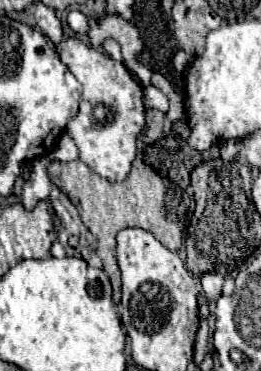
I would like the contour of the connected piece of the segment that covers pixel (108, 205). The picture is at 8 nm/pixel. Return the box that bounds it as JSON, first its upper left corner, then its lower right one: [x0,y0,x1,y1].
[49,152,183,288]

